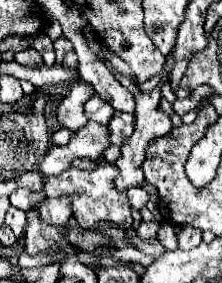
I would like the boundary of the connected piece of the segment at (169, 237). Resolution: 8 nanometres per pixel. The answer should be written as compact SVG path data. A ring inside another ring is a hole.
M163 221L157 239L161 241L161 245L165 249L175 249L177 247L177 235L175 235L175 225L171 225L171 221Z

